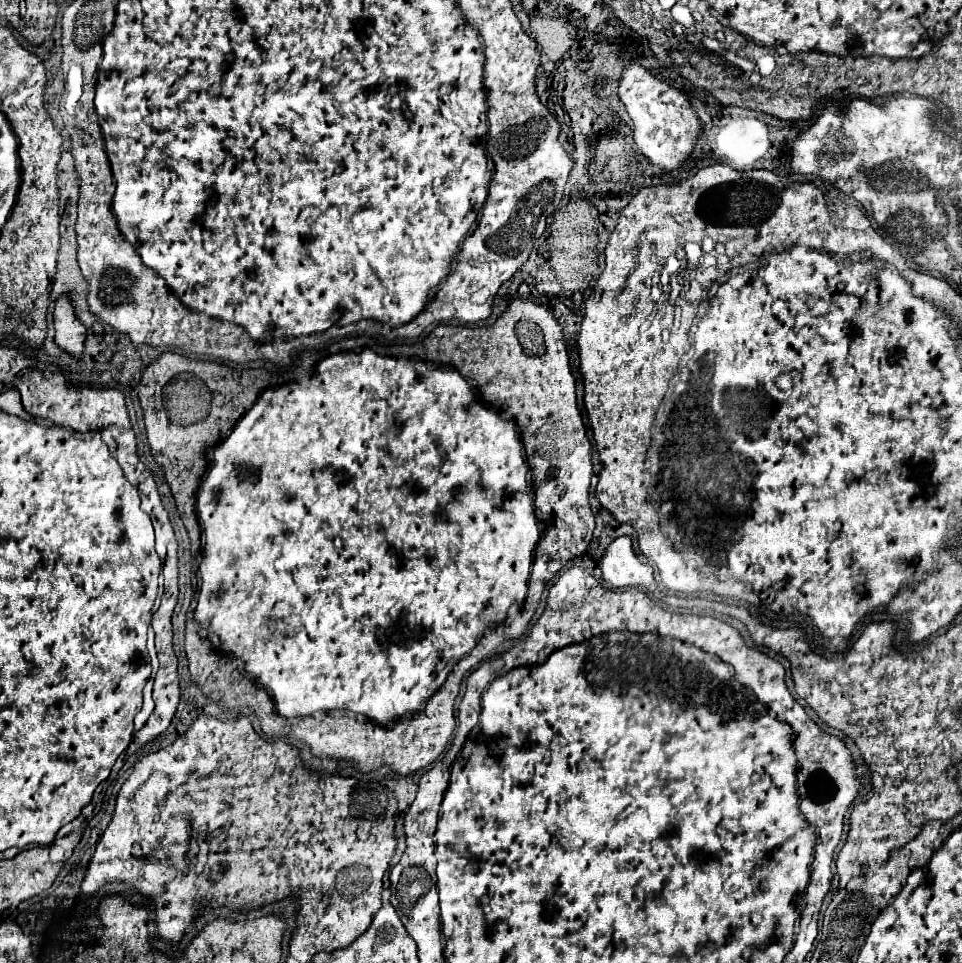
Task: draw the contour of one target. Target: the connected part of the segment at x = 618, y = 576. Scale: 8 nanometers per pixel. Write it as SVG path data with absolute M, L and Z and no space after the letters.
M628 536L616 538L600 558L600 570L602 570L602 580L610 588L628 588L636 586L644 592L656 592L656 582L654 582L654 570L652 566L644 564L634 552L632 552L632 542Z

